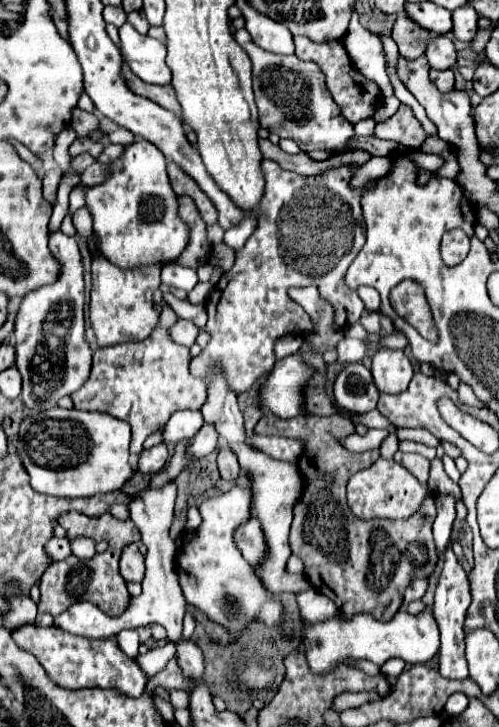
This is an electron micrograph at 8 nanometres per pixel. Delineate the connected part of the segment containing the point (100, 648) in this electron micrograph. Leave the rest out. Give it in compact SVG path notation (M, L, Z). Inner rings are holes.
M23 625L13 631L13 641L33 653L37 659L41 659L41 665L45 671L49 671L49 677L57 681L57 685L65 689L85 689L85 687L99 687L99 689L115 689L121 695L127 695L131 699L141 697L145 691L145 675L141 673L141 667L135 659L127 659L117 649L117 639L111 637L109 641L93 641L89 637L71 637L71 633L65 633L57 629L55 625L49 629L37 629L35 625Z

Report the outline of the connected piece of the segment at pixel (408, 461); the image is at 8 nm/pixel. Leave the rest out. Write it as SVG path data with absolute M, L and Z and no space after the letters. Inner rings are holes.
M399 453L399 463L409 469L419 481L427 481L429 477L429 467L431 467L431 461L421 457L421 455L415 455L415 453Z

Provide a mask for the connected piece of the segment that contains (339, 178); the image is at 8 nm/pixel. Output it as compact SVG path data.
M265 159L263 163L263 173L265 173L265 197L261 207L255 209L259 215L259 227L255 233L247 239L245 247L237 251L235 265L223 273L215 289L209 293L207 301L207 325L205 331L209 333L209 343L203 349L199 357L193 359L191 363L191 373L199 379L207 377L207 367L215 361L221 361L225 367L225 375L229 379L229 385L237 391L243 393L247 391L261 375L269 373L273 369L275 361L275 341L283 335L305 335L309 329L313 329L309 315L287 295L289 287L307 287L307 285L317 285L323 293L325 299L335 307L335 323L339 327L351 327L353 323L359 321L359 317L365 313L365 305L359 299L357 291L349 289L345 285L345 273L353 259L359 255L361 247L365 245L365 221L361 217L361 193L373 185L369 181L365 187L351 191L349 189L349 177L351 169L341 167L341 169L331 169L329 173L317 175L317 177L301 177L297 173L281 169L275 161Z

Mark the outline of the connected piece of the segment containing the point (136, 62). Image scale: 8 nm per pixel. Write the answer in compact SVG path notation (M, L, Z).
M131 23L119 29L119 39L123 63L127 63L141 81L153 85L167 85L171 81L171 69L165 63L165 45L161 41L137 33Z

